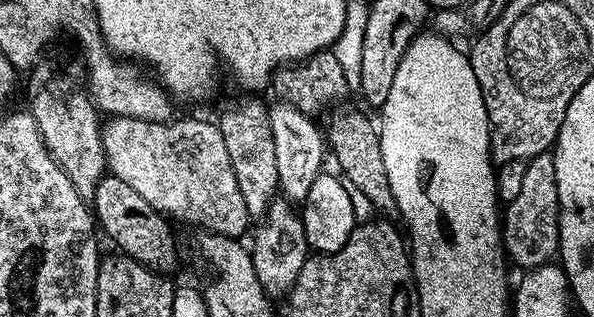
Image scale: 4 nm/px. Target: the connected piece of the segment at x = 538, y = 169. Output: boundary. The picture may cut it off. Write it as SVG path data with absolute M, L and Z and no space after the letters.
M546 152L525 162L521 189L515 200L504 207L501 240L508 261L521 266L522 271L550 265L558 257L561 245L558 216L559 188L555 180L555 160L552 153Z

